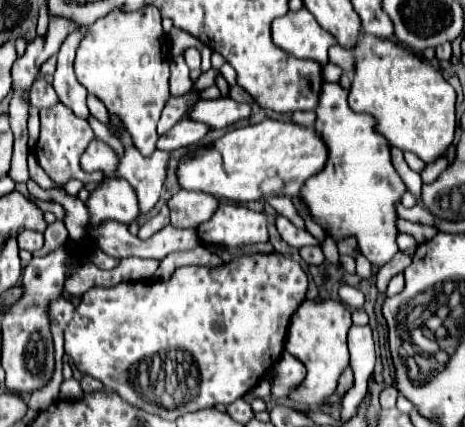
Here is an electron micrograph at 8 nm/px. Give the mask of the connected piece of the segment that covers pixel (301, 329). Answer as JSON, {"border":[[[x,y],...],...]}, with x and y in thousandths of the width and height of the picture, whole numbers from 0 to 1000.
{"border":[[[656,700],[639,733],[630,738],[630,752],[617,775],[617,799],[613,799],[613,822],[622,822],[630,836],[639,836],[656,864],[660,883],[652,897],[643,897],[626,920],[622,934],[639,944],[660,944],[660,948],[686,948],[699,939],[699,930],[720,920],[725,888],[742,855],[751,850],[751,822],[746,822],[746,775],[755,766],[755,728],[720,700],[699,700],[699,705],[677,705],[677,700]]]}

